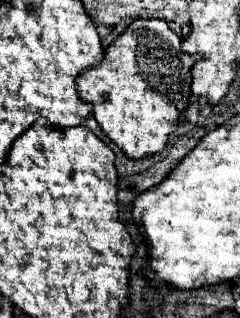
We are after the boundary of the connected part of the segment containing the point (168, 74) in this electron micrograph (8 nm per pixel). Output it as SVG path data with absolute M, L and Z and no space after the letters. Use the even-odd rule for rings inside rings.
M140 18L134 20L124 34L110 44L110 48L104 54L104 60L82 72L78 78L78 96L92 104L92 116L96 118L98 126L104 130L104 134L130 158L140 160L146 156L152 156L156 152L162 152L168 144L170 132L178 128L180 114L186 110L190 102L190 68L194 64L194 56L186 56L180 48L180 38L168 28L164 20L158 18Z

